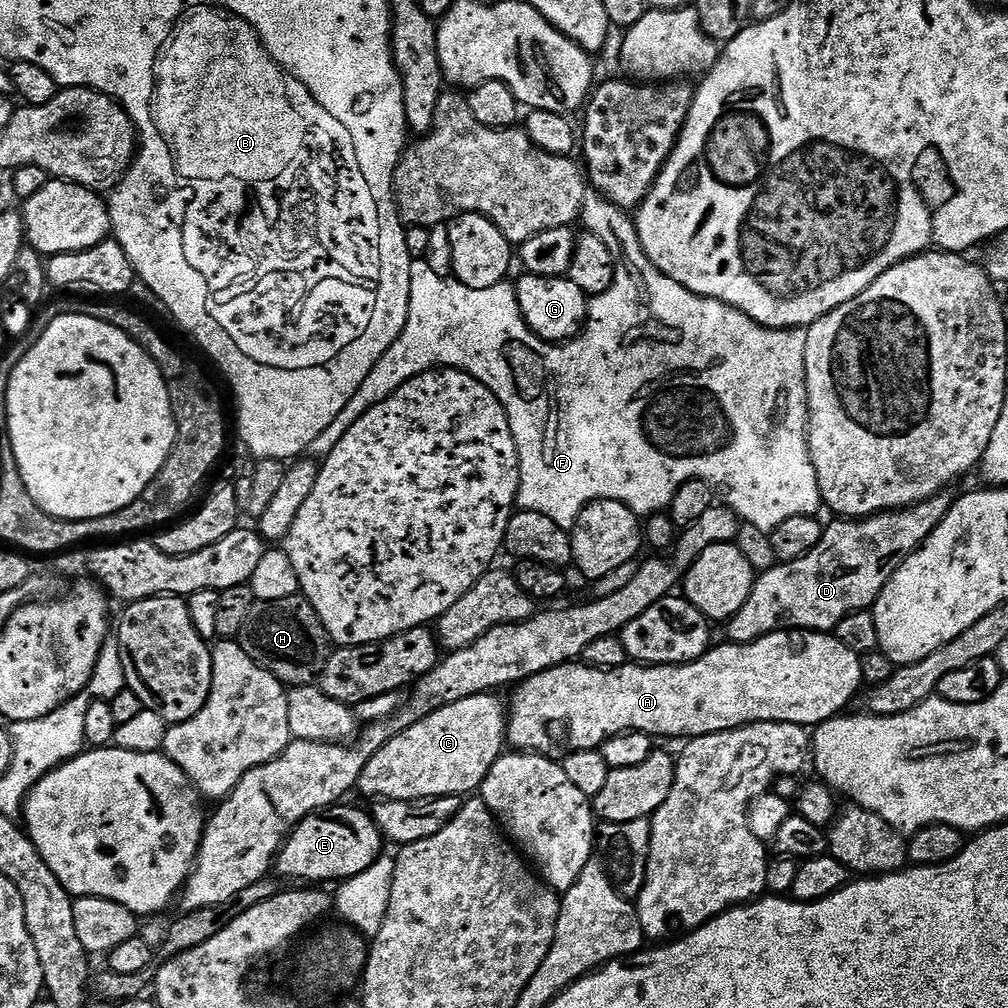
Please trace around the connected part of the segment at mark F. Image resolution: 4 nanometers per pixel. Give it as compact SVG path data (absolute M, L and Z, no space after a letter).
M595 190L585 191L579 223L585 229L604 237L606 243L612 245L612 253L616 259L616 273L610 290L606 290L601 296L594 296L588 302L588 320L584 323L584 330L574 340L567 342L545 342L535 336L528 328L524 315L516 301L516 285L512 282L495 284L486 290L474 290L470 286L461 284L455 278L439 276L430 270L430 266L424 259L413 259L410 266L410 310L406 318L406 326L400 337L393 342L378 358L374 370L366 374L362 386L354 390L354 398L346 402L342 414L330 422L314 438L310 449L311 455L325 458L331 455L334 446L342 442L346 430L362 418L374 406L378 406L388 396L392 396L408 380L415 376L421 376L424 372L433 371L441 366L446 368L458 368L461 372L469 372L476 380L481 380L484 385L498 398L498 402L506 410L510 430L514 434L514 442L520 459L520 489L516 495L516 503L525 512L541 512L546 514L559 528L571 530L576 527L576 519L580 511L587 504L595 500L613 500L625 504L637 517L647 518L653 514L660 514L671 505L676 491L689 482L703 482L713 489L721 488L724 491L723 503L736 513L743 523L758 526L758 530L771 533L786 518L798 518L799 516L816 516L822 508L820 491L818 490L818 478L812 465L812 459L808 453L808 391L806 390L806 338L807 331L802 328L764 328L758 322L754 322L746 314L742 314L736 308L723 304L717 300L711 300L705 296L699 296L686 290L674 278L666 278L650 258L642 250L642 242L638 238L636 221L625 209L617 204L609 202L605 196Z

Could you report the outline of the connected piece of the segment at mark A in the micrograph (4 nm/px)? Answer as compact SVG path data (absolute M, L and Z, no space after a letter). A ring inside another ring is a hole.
M781 630L771 632L769 636L763 636L753 640L750 644L734 644L731 642L717 643L709 647L708 653L698 658L693 664L638 664L626 662L621 668L592 668L583 662L569 662L560 664L545 672L539 672L522 680L515 685L516 693L512 696L512 704L507 705L506 715L508 717L507 743L513 749L522 752L536 752L540 756L549 758L563 758L570 752L590 752L599 749L600 745L610 736L620 736L624 732L645 732L647 736L659 738L659 736L684 736L695 738L698 736L709 736L719 732L732 732L735 728L746 728L749 724L803 724L815 726L825 724L827 720L835 720L837 716L845 711L844 708L856 696L856 691L862 688L864 669L861 657L852 652L847 646L836 639L835 635L822 632L810 632L807 630Z

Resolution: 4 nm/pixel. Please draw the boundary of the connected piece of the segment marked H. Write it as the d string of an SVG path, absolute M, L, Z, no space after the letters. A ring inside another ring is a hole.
M302 594L278 602L253 603L238 642L258 666L262 666L285 686L308 686L319 677L330 655L328 631L318 618L314 606Z

